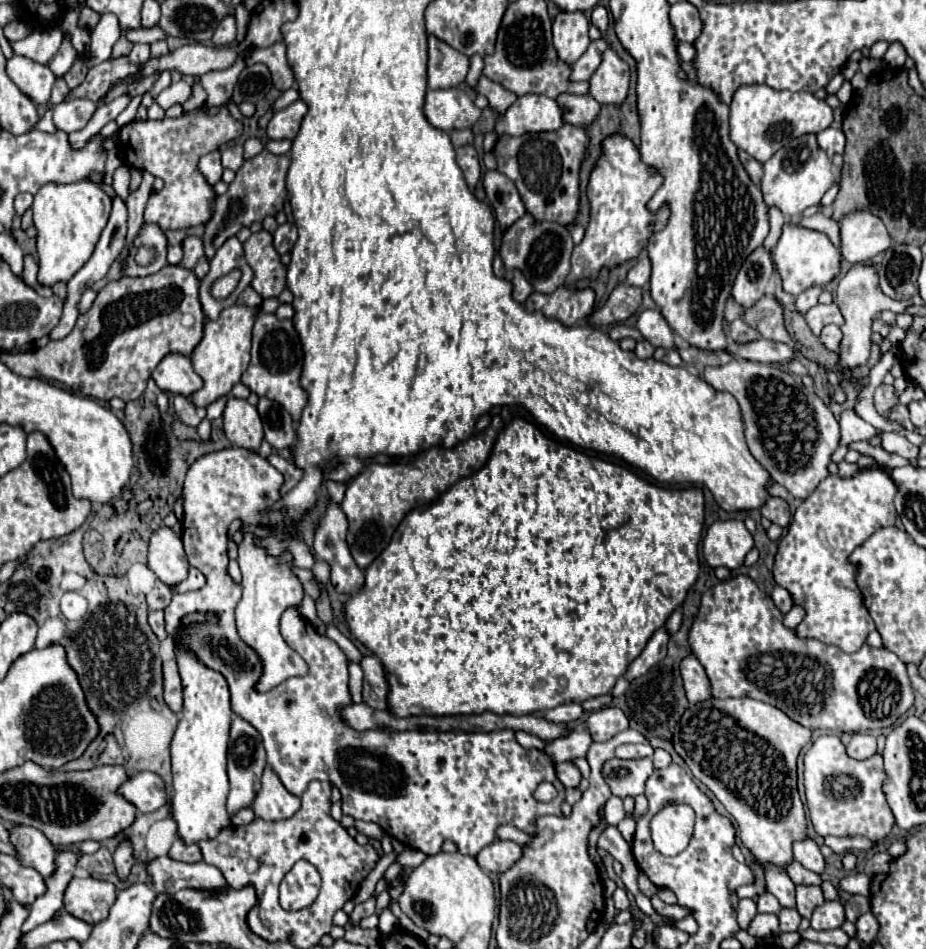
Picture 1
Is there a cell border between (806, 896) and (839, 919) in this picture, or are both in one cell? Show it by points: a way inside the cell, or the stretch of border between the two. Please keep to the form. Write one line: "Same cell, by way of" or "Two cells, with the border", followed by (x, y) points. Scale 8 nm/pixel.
Two cells, with the border (810, 919), (812, 917), (813, 911), (817, 907), (819, 907), (819, 905), (823, 905), (823, 903), (825, 903), (826, 900)

